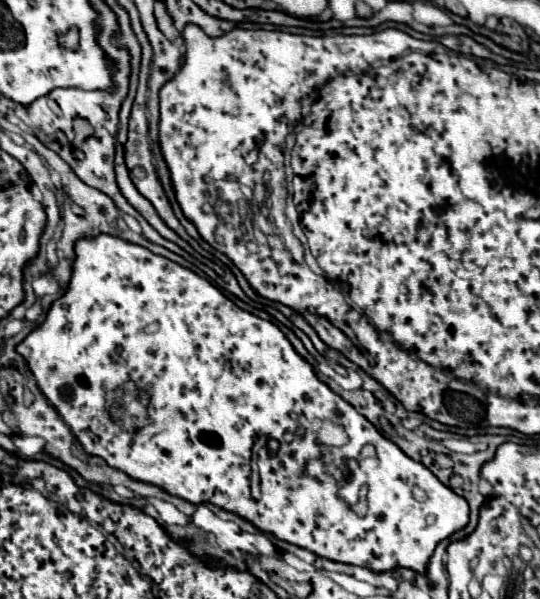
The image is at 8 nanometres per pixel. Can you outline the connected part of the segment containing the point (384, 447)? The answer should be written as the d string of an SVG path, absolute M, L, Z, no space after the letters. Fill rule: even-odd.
M100 234L96 238L82 238L76 244L76 260L74 260L74 272L72 272L72 280L70 286L66 290L66 294L62 298L58 298L52 308L48 310L46 320L34 328L28 338L18 344L18 354L22 354L40 386L40 390L44 392L44 396L48 398L48 402L58 410L58 414L64 418L64 422L70 426L70 430L74 432L74 436L80 440L80 444L86 448L88 454L94 456L102 456L112 468L118 468L122 472L126 472L130 478L134 480L142 480L148 484L156 484L162 490L166 490L168 494L174 494L178 498L184 498L192 504L202 504L202 502L210 502L214 506L220 506L228 512L234 512L246 520L250 520L256 528L260 528L262 532L270 532L280 540L286 540L290 544L296 544L300 548L306 548L318 556L336 560L336 562L346 562L346 564L356 564L356 566L370 566L370 570L374 572L386 572L398 566L416 570L420 574L424 574L426 564L436 548L436 544L444 538L448 538L450 534L462 530L468 524L468 504L466 500L462 500L462 496L454 494L448 486L444 486L424 464L408 458L396 444L388 442L382 438L382 434L378 434L378 430L362 416L358 414L350 404L346 404L338 394L334 394L324 382L320 382L312 370L312 366L296 354L296 350L292 348L292 344L286 340L286 336L268 320L256 318L244 310L240 310L238 306L234 306L220 290L216 290L210 282L206 282L204 278L196 276L194 272L190 272L188 268L178 266L176 262L156 256L150 250L124 242L122 238L116 236L106 236ZM132 380L138 390L148 392L150 396L150 404L148 404L148 418L152 420L148 426L140 428L138 432L122 432L122 428L118 424L114 424L114 420L108 416L106 412L106 392L114 390L116 386L124 384ZM322 420L332 420L332 422L340 422L346 430L346 434L350 436L350 442L344 448L334 448L332 450L332 464L324 464L326 468L322 470L322 474L318 474L318 454L316 454L316 444L312 442L314 438L314 430L320 428ZM288 428L304 428L306 432L300 436L300 442L284 442L284 432L288 432ZM262 434L270 434L270 438L280 440L280 452L274 458L268 458L266 448L262 448L258 452L258 468L260 468L260 482L262 482L262 500L254 500L250 496L250 476L252 476L252 468L250 468L250 460L252 460L252 446L256 442L258 436ZM364 444L372 444L376 448L376 454L372 458L362 458L360 450ZM412 486L420 486L426 490L428 500L418 502L412 496ZM362 488L366 488L366 512L360 516L356 512L356 504L360 502L360 492Z

